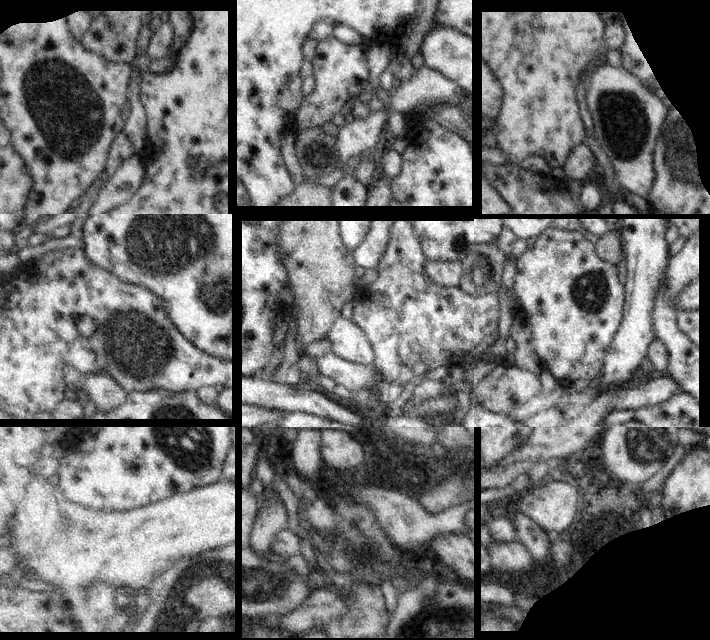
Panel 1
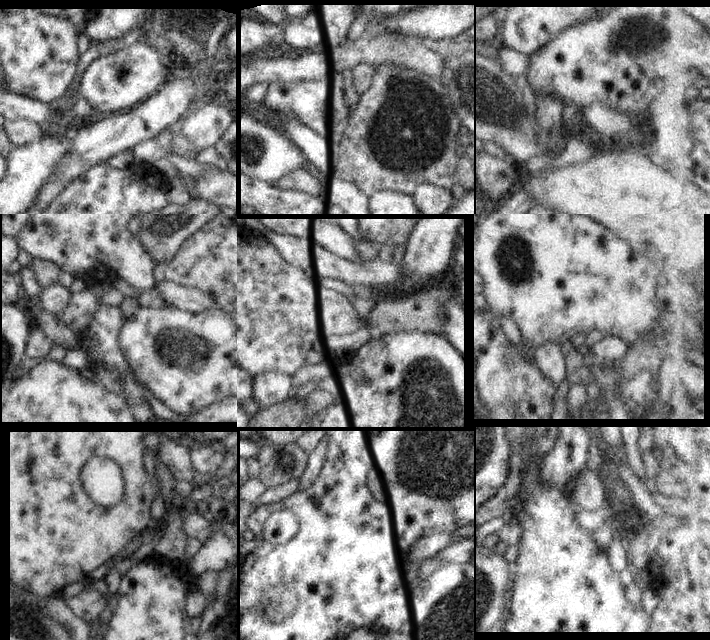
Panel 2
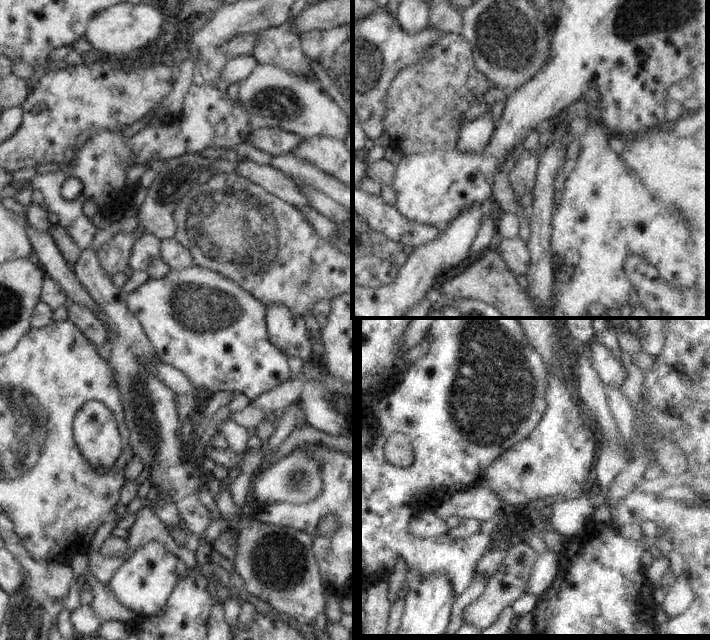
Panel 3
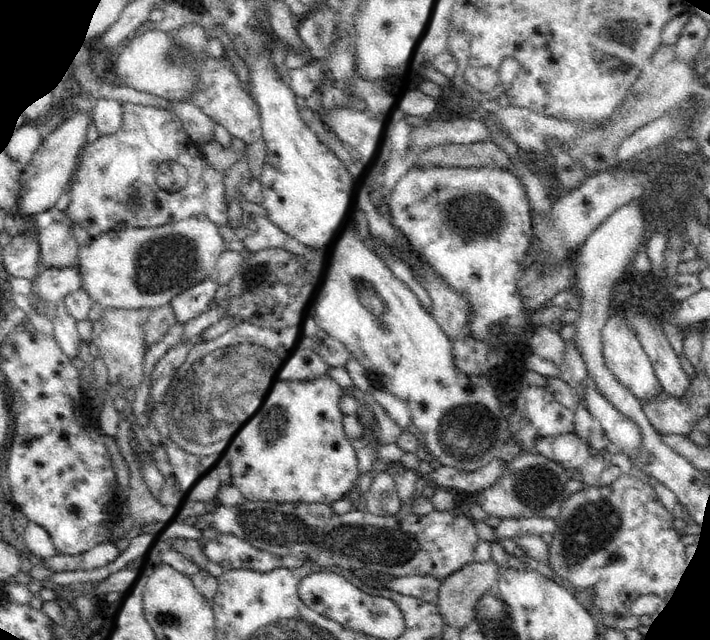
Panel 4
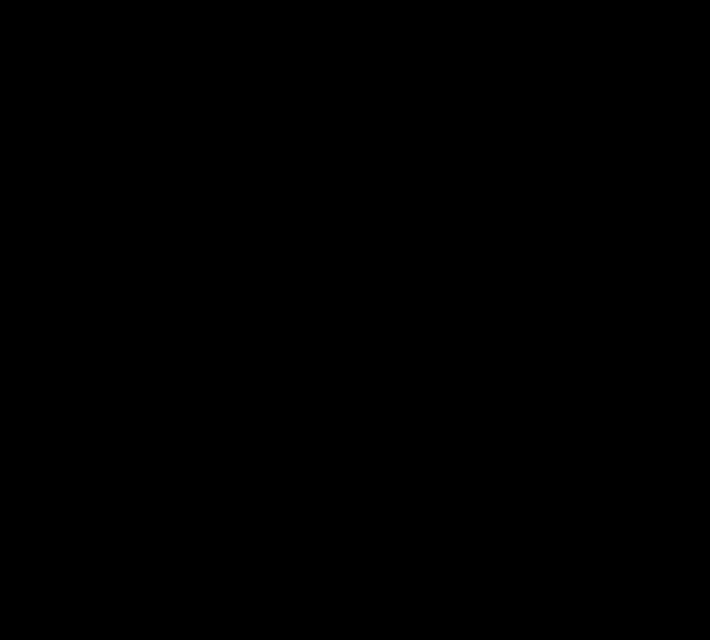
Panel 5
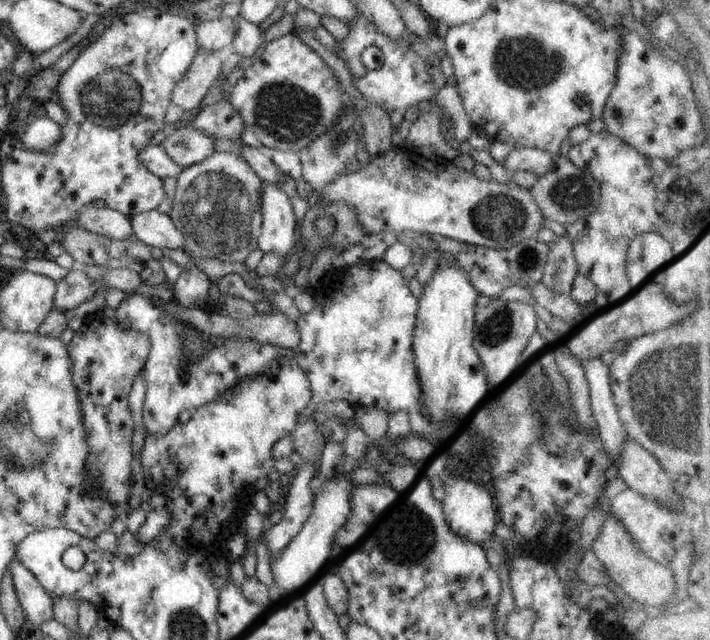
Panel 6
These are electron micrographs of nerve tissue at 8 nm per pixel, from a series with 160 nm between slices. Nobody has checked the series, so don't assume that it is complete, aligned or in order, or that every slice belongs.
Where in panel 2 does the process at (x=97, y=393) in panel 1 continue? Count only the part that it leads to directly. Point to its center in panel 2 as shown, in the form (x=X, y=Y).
(x=550, y=362)

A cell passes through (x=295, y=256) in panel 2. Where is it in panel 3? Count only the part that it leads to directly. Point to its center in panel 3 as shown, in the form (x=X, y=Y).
(x=267, y=177)

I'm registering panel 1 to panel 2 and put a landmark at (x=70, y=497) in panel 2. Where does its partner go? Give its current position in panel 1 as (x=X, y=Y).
(x=505, y=54)

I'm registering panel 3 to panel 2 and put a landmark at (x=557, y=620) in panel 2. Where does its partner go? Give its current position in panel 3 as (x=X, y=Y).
(x=580, y=593)

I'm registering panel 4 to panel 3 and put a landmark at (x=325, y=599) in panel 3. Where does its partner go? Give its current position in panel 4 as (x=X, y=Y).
(x=589, y=464)

